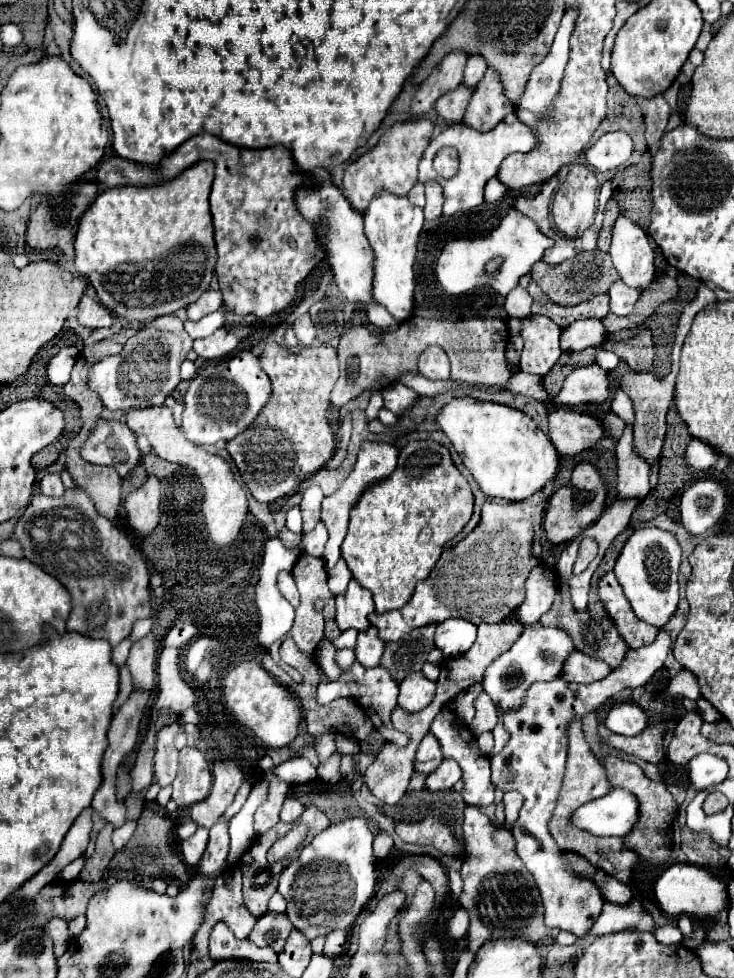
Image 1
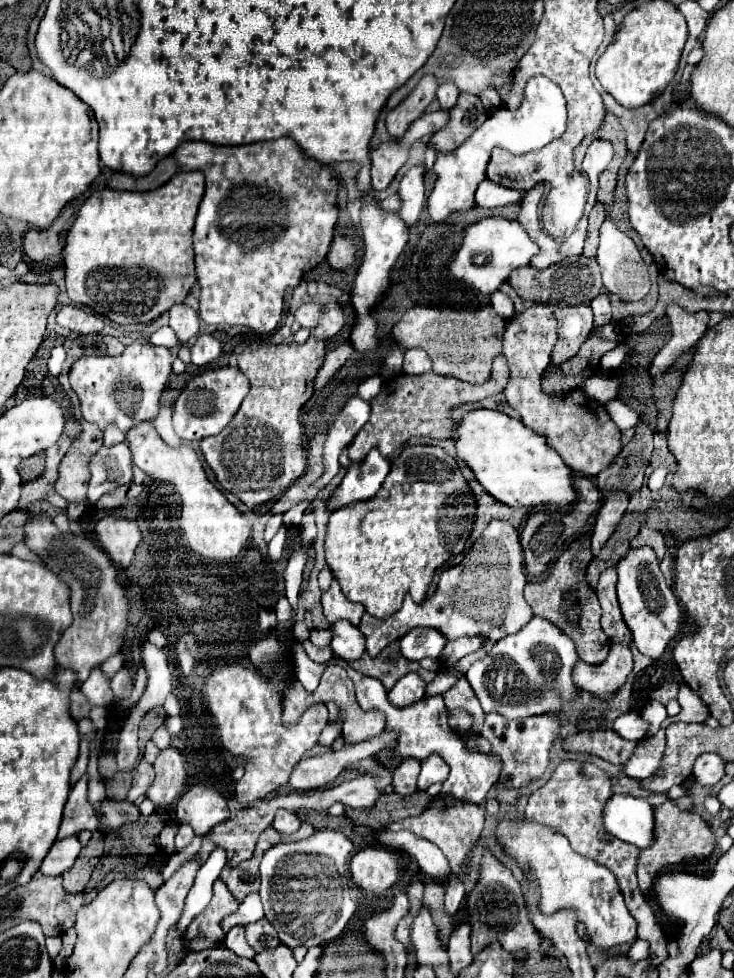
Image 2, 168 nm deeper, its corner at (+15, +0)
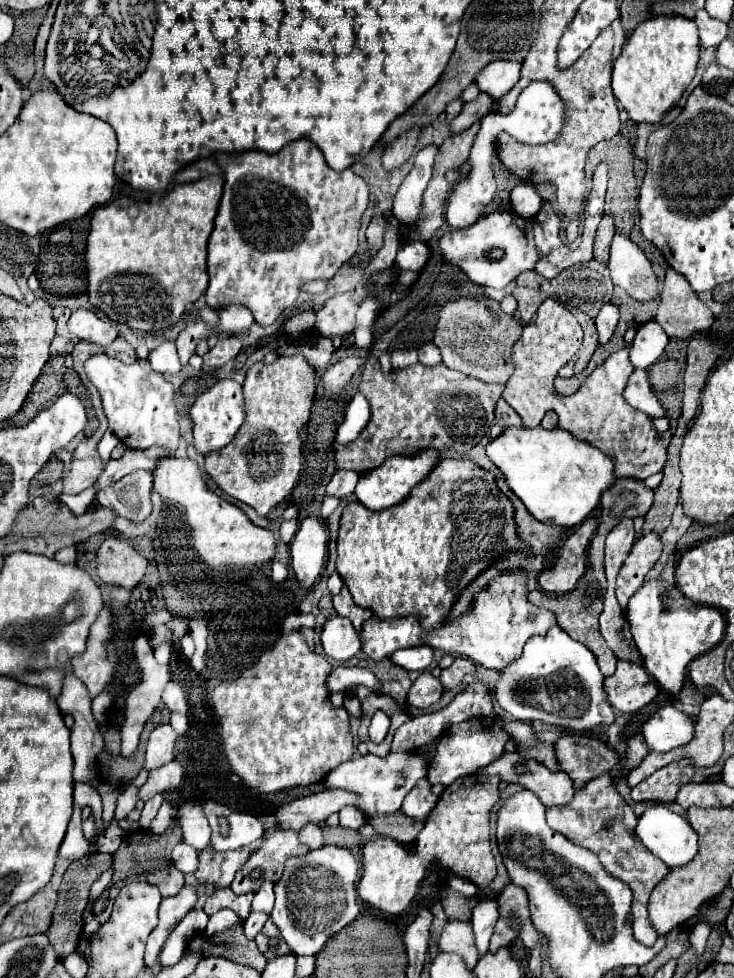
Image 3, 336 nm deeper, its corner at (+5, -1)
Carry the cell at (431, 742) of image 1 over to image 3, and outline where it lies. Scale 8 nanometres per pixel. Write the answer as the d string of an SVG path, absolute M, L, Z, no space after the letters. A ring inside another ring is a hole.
M423 780L423 784L419 784L419 788L415 788L407 796L407 800L403 802L401 812L409 818L425 822L429 812L435 808L435 804L437 804L437 796L431 792L431 784L427 780Z

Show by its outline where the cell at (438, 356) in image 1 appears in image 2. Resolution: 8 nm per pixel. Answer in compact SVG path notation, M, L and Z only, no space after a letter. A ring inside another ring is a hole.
M423 349L405 351L405 361L403 361L405 375L421 375L427 371L431 371L431 359Z

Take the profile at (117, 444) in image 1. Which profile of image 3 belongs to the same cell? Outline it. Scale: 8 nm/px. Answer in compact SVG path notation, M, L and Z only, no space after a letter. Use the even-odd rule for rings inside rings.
M139 470L103 488L97 494L97 504L103 508L111 508L117 516L141 524L153 510L151 488L153 488L153 476L149 472Z

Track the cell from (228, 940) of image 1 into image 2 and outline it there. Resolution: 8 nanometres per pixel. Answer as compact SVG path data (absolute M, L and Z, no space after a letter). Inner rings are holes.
M241 925L233 927L233 929L227 933L223 945L225 945L227 949L233 949L233 951L235 951L237 955L241 955L241 957L249 957L249 959L255 957L255 951L253 951L253 949L249 947L249 943L245 941L245 933L243 933L243 927L241 927Z

